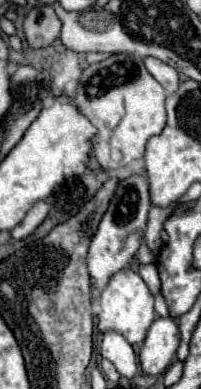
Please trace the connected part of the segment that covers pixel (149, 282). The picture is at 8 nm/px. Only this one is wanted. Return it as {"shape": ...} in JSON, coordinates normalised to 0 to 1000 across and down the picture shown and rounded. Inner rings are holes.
{"shape":[[[736,679],[736,684],[697,684],[687,689],[706,720],[726,725],[726,735],[746,740],[746,751],[776,761],[796,751],[796,715],[786,715],[786,694],[766,679]]]}

